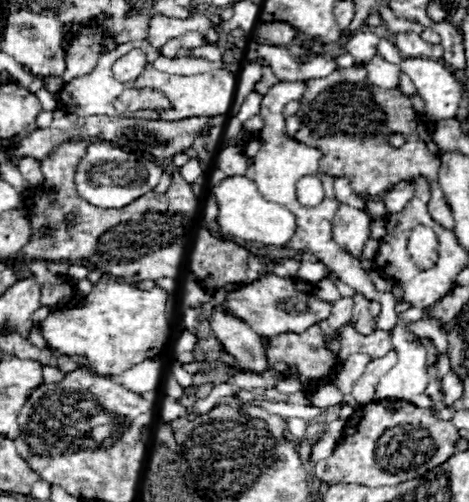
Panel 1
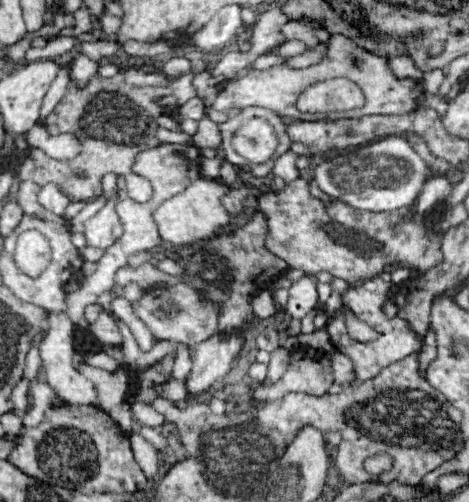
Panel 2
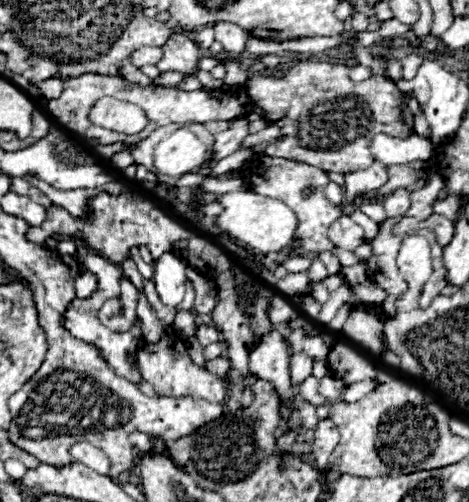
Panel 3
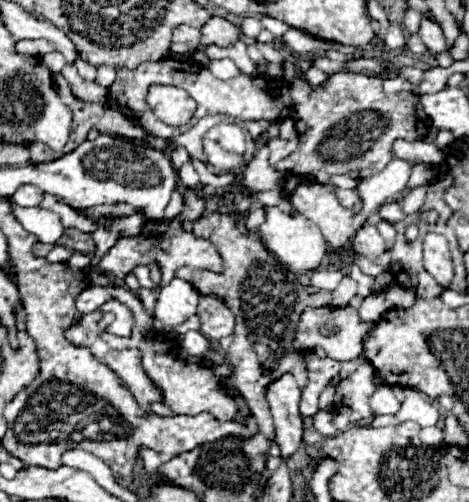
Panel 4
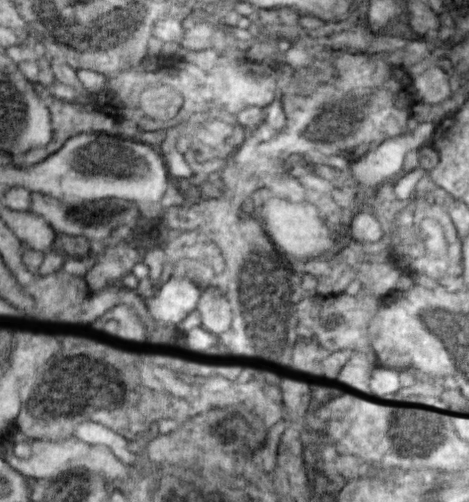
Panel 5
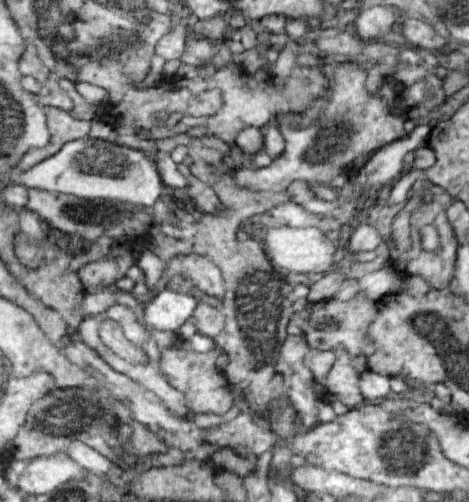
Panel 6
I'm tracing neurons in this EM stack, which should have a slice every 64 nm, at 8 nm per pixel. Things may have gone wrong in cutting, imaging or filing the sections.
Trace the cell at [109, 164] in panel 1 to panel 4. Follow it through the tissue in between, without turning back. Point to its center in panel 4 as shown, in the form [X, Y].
[108, 172]

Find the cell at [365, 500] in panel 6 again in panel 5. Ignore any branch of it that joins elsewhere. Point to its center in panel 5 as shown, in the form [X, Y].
[349, 468]

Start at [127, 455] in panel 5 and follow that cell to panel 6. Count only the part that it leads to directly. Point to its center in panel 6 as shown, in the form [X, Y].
[92, 461]

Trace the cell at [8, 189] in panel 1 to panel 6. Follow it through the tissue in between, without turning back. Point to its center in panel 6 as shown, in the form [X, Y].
[15, 195]

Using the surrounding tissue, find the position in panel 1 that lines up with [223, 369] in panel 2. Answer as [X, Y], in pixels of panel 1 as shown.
[240, 367]

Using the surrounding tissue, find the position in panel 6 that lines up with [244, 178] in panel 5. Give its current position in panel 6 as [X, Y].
[243, 200]

